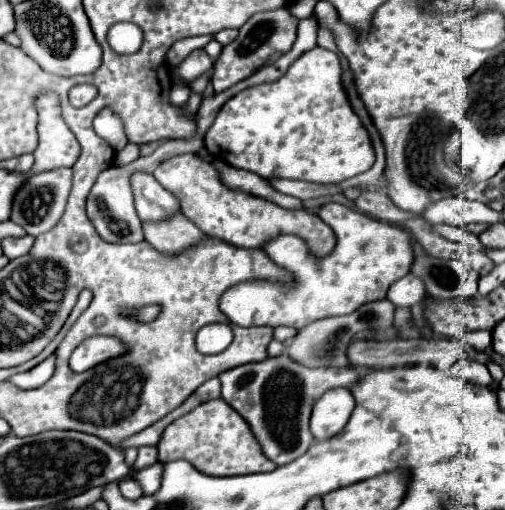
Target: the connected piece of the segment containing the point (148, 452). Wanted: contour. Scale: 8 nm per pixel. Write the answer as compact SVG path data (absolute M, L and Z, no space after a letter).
M142 446L142 448L138 448L138 455L134 463L134 468L136 468L136 470L141 470L157 461L158 450L156 450L154 446Z

